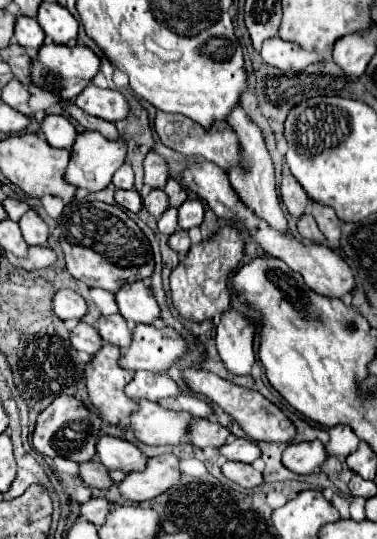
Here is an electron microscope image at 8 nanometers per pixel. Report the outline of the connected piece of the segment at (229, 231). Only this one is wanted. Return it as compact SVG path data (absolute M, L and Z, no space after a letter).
M222 226L210 240L192 244L186 230L176 230L170 236L170 248L176 250L180 256L186 256L180 260L180 264L170 274L170 288L172 288L172 300L176 310L190 320L202 322L202 320L214 320L222 312L230 308L230 288L228 278L230 272L240 264L242 252L244 252L244 238L242 232L234 226Z

